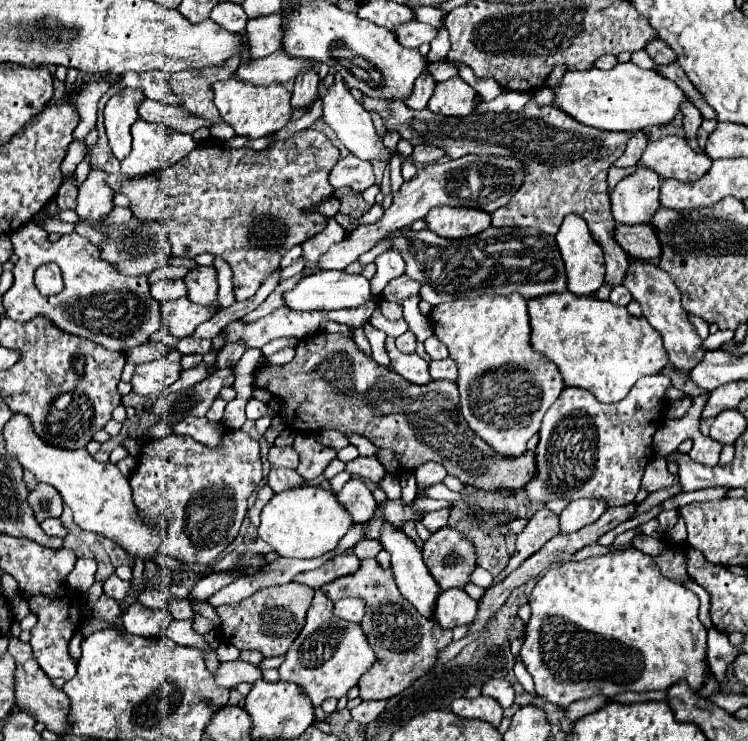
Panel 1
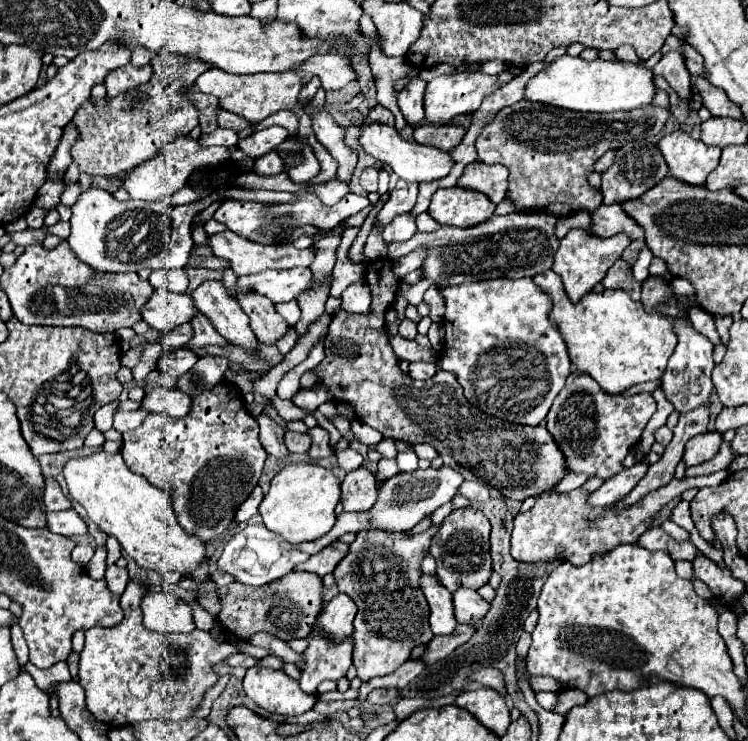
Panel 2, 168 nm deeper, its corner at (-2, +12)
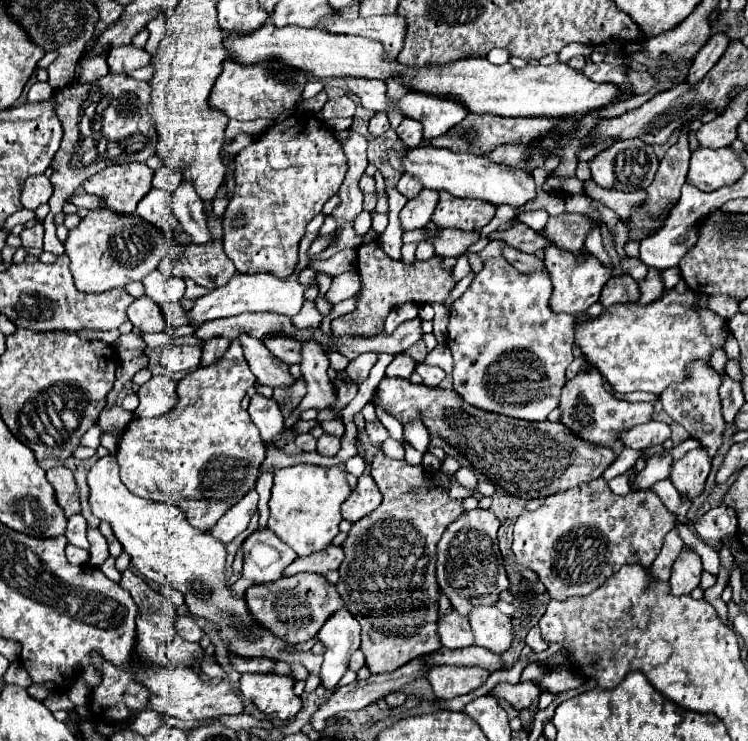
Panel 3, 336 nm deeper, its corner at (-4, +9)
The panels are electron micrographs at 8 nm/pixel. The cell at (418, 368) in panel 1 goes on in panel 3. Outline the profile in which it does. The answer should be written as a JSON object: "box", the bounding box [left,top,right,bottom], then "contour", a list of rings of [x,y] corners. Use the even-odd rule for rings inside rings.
{"box":[416,363,446,387],"contour":[[[420,363],[416,367],[416,371],[418,371],[418,375],[424,379],[424,383],[428,387],[438,387],[438,383],[446,377],[446,373],[440,367],[430,367],[430,365],[424,365],[424,363]]]}

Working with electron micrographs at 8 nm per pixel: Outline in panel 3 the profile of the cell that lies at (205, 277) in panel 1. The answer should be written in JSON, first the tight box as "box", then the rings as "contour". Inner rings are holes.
{"box":[238,335,294,387],"contour":[[[238,335],[238,341],[244,349],[244,357],[250,365],[250,371],[256,375],[258,383],[268,387],[280,387],[280,385],[292,385],[294,377],[288,373],[288,365],[282,359],[276,359],[270,355],[266,345],[260,339],[254,339],[252,335]]]}

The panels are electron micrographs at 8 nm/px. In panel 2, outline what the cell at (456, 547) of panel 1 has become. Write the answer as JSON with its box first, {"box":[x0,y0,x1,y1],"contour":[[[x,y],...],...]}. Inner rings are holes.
{"box":[430,508,492,592],"contour":[[[460,508],[454,510],[440,526],[438,534],[432,538],[430,554],[436,558],[436,576],[440,584],[444,584],[450,592],[456,588],[472,588],[488,584],[492,574],[492,558],[490,558],[490,522],[476,508]]]}

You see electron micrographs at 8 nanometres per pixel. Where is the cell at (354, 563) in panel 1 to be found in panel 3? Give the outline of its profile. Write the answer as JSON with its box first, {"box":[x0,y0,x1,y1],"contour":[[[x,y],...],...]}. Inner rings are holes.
{"box":[286,545,344,575],"contour":[[[328,545],[326,549],[322,549],[318,553],[312,553],[308,557],[298,557],[298,563],[292,563],[290,571],[286,571],[286,575],[296,575],[296,573],[304,573],[304,571],[326,575],[328,571],[338,569],[342,561],[344,561],[342,547]]]}

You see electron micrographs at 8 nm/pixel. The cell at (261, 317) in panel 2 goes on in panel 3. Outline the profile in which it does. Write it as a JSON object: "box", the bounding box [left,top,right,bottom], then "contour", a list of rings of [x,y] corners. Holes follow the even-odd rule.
{"box":[262,333,300,363],"contour":[[[270,333],[262,339],[262,343],[268,347],[268,351],[286,361],[286,363],[298,363],[300,359],[300,343],[296,339],[290,339],[288,335],[282,335],[282,333]]]}

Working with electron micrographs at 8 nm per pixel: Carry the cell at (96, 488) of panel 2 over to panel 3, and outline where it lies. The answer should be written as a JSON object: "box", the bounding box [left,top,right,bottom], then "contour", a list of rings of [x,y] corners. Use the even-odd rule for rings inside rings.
{"box":[86,455,298,663],"contour":[[[106,455],[98,459],[98,463],[88,471],[86,483],[90,487],[88,505],[92,513],[100,519],[110,523],[116,539],[122,543],[124,551],[132,557],[132,565],[148,579],[160,585],[170,585],[178,589],[186,597],[188,611],[198,617],[212,619],[222,633],[222,639],[228,651],[238,651],[242,655],[258,655],[294,663],[298,655],[286,653],[288,645],[262,631],[250,613],[246,611],[244,599],[234,599],[228,591],[226,577],[224,577],[224,563],[226,563],[226,549],[224,543],[214,539],[210,533],[198,531],[188,525],[186,515],[162,501],[152,501],[134,495],[118,475],[118,463],[114,455]]]}

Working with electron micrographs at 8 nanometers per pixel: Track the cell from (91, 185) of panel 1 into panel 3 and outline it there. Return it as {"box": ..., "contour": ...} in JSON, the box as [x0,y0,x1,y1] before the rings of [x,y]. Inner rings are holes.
{"box":[64,209,186,293],"contour":[[[94,209],[70,229],[68,239],[64,241],[74,283],[80,291],[102,293],[114,287],[124,287],[132,281],[142,281],[150,271],[158,269],[164,257],[176,259],[186,249],[184,243],[174,241],[180,233],[182,229],[176,229],[174,235],[166,235],[162,229],[134,213],[126,215],[112,209]]]}

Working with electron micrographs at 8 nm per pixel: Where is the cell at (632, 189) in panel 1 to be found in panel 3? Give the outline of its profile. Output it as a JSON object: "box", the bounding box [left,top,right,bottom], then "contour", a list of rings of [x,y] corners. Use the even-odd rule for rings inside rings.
{"box":[590,139,658,193],"contour":[[[626,139],[626,141],[614,143],[606,151],[598,153],[590,161],[590,169],[592,169],[592,179],[600,187],[630,193],[630,191],[640,191],[640,189],[650,187],[650,183],[654,181],[654,175],[658,171],[658,157],[656,157],[652,145],[644,143],[642,139]]]}

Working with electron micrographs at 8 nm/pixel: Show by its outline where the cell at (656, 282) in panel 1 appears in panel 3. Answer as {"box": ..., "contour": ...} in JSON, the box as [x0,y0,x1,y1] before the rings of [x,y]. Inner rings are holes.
{"box":[660,359,724,457],"contour":[[[698,359],[698,361],[692,361],[690,367],[686,367],[686,379],[682,383],[674,383],[666,387],[666,391],[660,395],[662,409],[672,417],[672,421],[680,423],[690,433],[690,437],[700,439],[702,447],[708,449],[710,457],[716,455],[718,445],[722,443],[720,435],[724,431],[718,387],[720,387],[720,375],[710,365]]]}

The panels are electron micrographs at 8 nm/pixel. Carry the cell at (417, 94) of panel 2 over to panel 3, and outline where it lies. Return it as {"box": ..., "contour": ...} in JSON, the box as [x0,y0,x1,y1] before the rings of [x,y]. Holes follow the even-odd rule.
{"box":[396,119,422,147],"contour":[[[402,119],[402,123],[396,129],[398,137],[406,143],[406,147],[418,147],[422,143],[422,123],[414,119]]]}

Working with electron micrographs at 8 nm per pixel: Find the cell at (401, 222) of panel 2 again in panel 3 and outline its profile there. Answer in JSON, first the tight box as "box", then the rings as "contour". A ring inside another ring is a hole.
{"box":[400,189,438,231],"contour":[[[422,189],[420,195],[410,199],[400,211],[402,231],[414,231],[426,227],[426,223],[430,223],[430,217],[436,209],[436,203],[438,203],[438,193]]]}

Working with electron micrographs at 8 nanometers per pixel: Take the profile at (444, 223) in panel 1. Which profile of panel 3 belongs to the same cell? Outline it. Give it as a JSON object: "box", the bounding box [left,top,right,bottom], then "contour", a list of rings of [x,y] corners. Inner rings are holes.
{"box":[432,191,496,231],"contour":[[[440,191],[440,201],[432,215],[436,227],[460,229],[460,231],[480,231],[494,217],[496,207],[486,201],[476,199],[458,199]]]}

